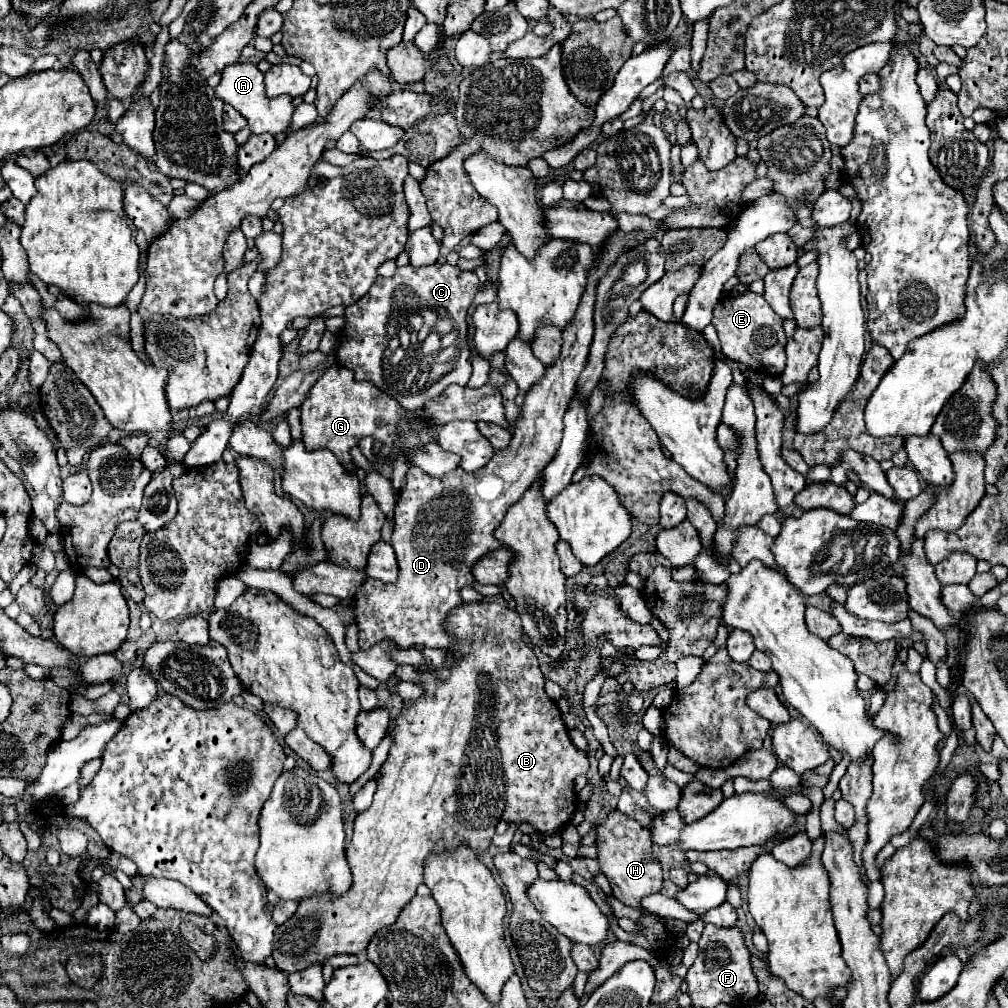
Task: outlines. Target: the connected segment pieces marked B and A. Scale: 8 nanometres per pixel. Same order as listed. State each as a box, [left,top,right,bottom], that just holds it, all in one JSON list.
[[272,596,588,974],[216,64,294,134]]

